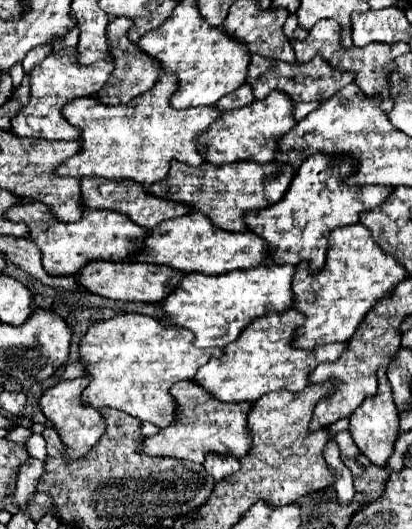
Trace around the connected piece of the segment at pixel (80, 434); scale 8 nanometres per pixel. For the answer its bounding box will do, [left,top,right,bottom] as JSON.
[40,375,106,459]

